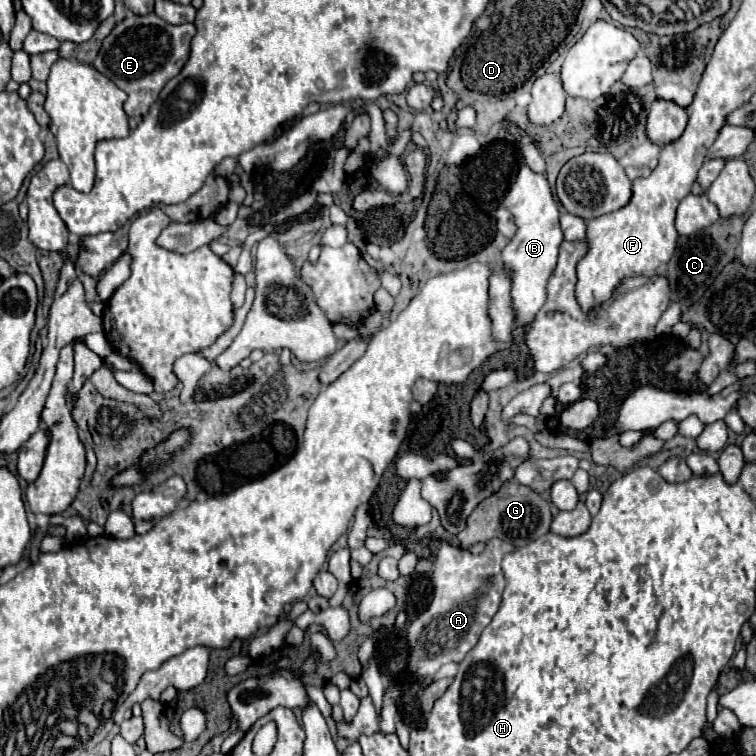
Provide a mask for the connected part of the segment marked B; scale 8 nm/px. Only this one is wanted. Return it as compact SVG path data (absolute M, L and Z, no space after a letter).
M525 164L519 168L515 182L503 200L503 206L515 216L515 224L517 224L517 234L503 248L501 264L509 272L511 282L513 282L511 298L513 298L513 308L517 312L515 342L521 344L523 326L533 320L535 312L545 302L545 284L557 264L559 244L563 242L563 232L559 226L559 206L551 194L545 174L535 174Z

